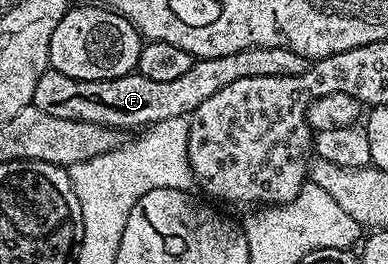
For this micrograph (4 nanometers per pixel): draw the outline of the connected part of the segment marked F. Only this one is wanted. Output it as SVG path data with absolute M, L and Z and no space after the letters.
M247 48L243 52L231 52L231 56L194 61L193 67L175 80L151 80L140 72L111 80L75 80L50 68L39 76L39 84L35 84L32 105L65 120L87 120L128 132L136 126L150 128L157 122L184 119L192 115L203 100L227 88L227 84L235 84L235 80L247 80L247 76L299 76L310 65L310 59L299 56L299 52L291 52L291 48Z

